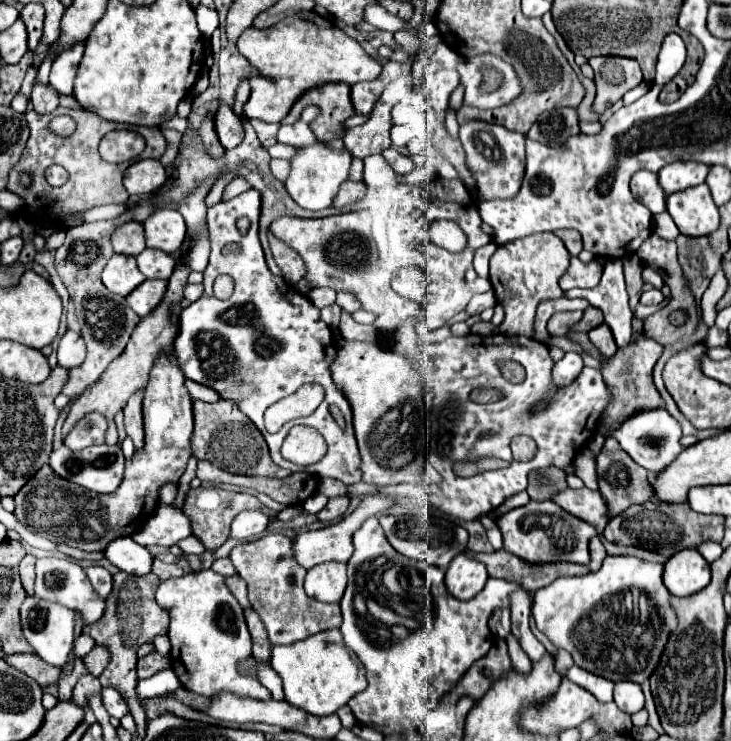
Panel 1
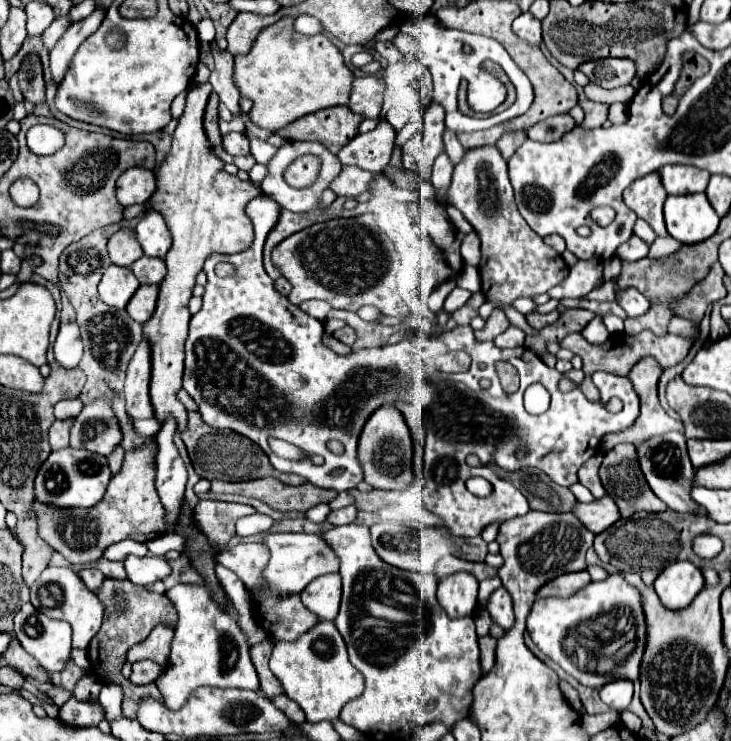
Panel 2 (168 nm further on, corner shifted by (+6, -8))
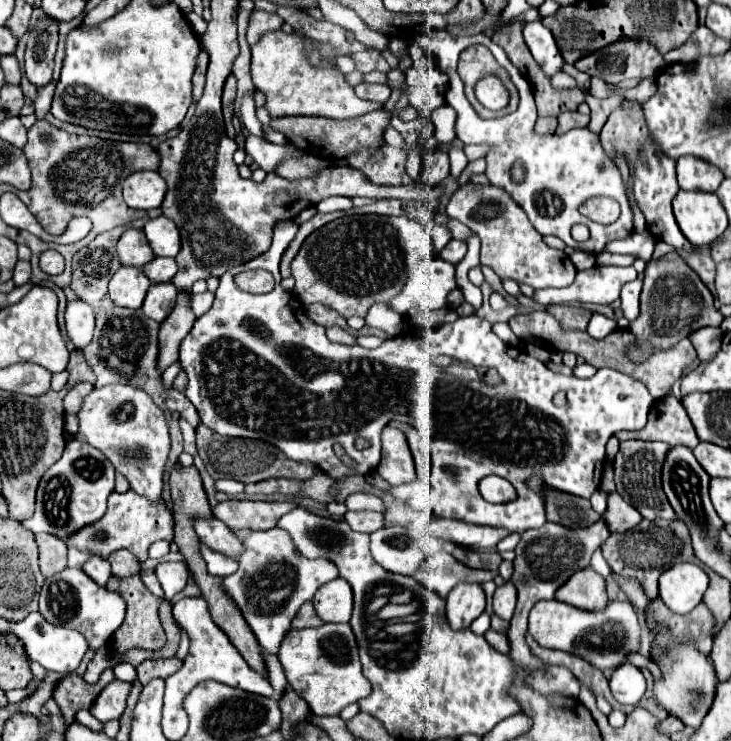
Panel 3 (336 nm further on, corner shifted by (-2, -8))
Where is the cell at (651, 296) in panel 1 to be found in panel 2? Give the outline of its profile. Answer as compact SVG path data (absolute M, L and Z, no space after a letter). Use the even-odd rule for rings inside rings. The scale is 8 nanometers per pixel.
M633 287L617 289L615 295L617 295L617 303L623 307L627 317L639 317L645 313L645 309L649 309L649 301Z

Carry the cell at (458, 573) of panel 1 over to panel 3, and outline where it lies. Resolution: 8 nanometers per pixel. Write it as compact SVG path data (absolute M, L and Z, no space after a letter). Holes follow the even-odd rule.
M459 583L447 595L447 621L451 629L469 627L485 609L485 593L477 583Z

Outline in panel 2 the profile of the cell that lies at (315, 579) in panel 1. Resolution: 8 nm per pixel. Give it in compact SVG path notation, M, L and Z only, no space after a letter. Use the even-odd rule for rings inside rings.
M331 573L313 579L301 593L301 601L319 619L333 621L341 603L341 575Z

